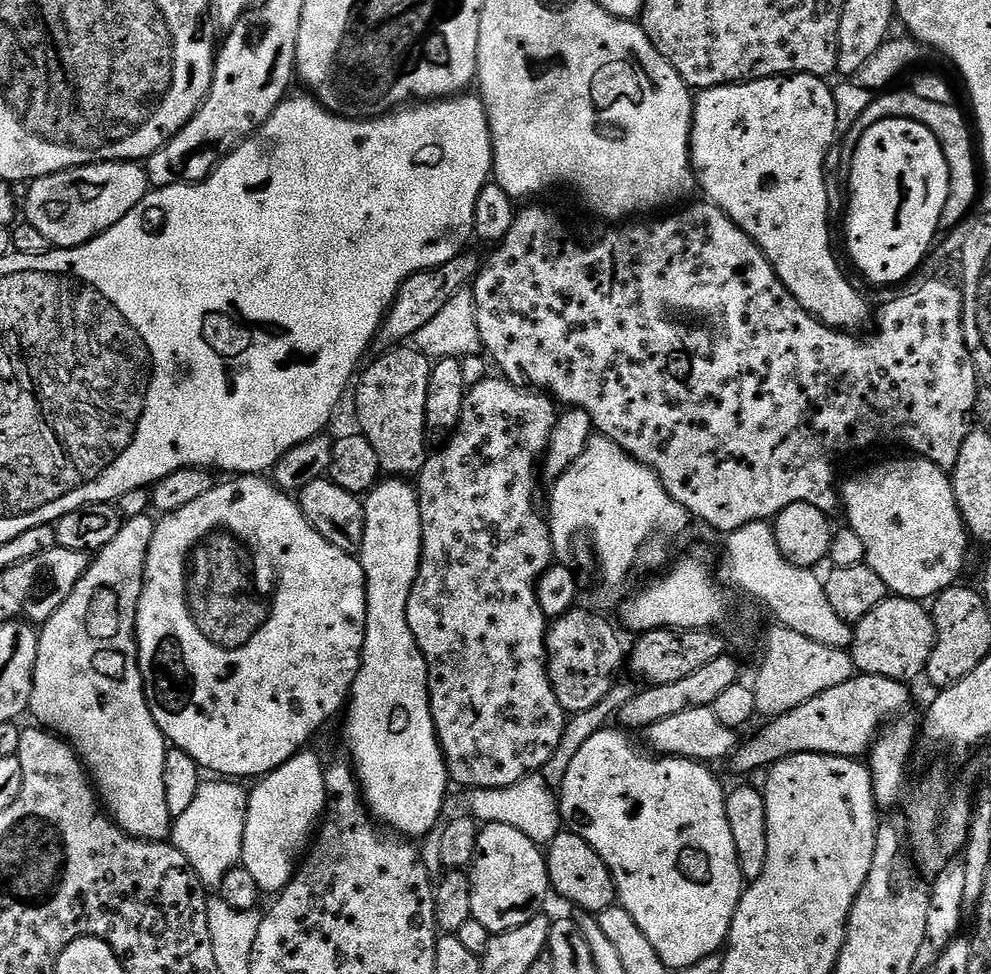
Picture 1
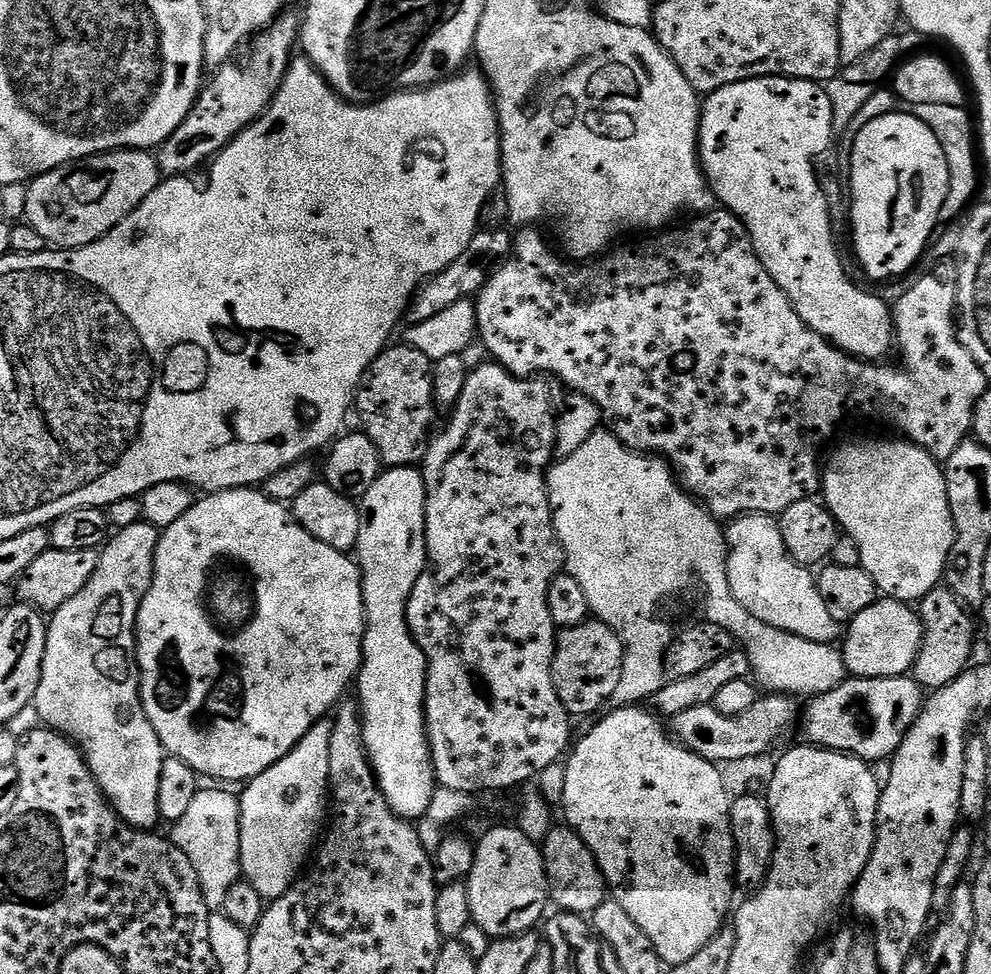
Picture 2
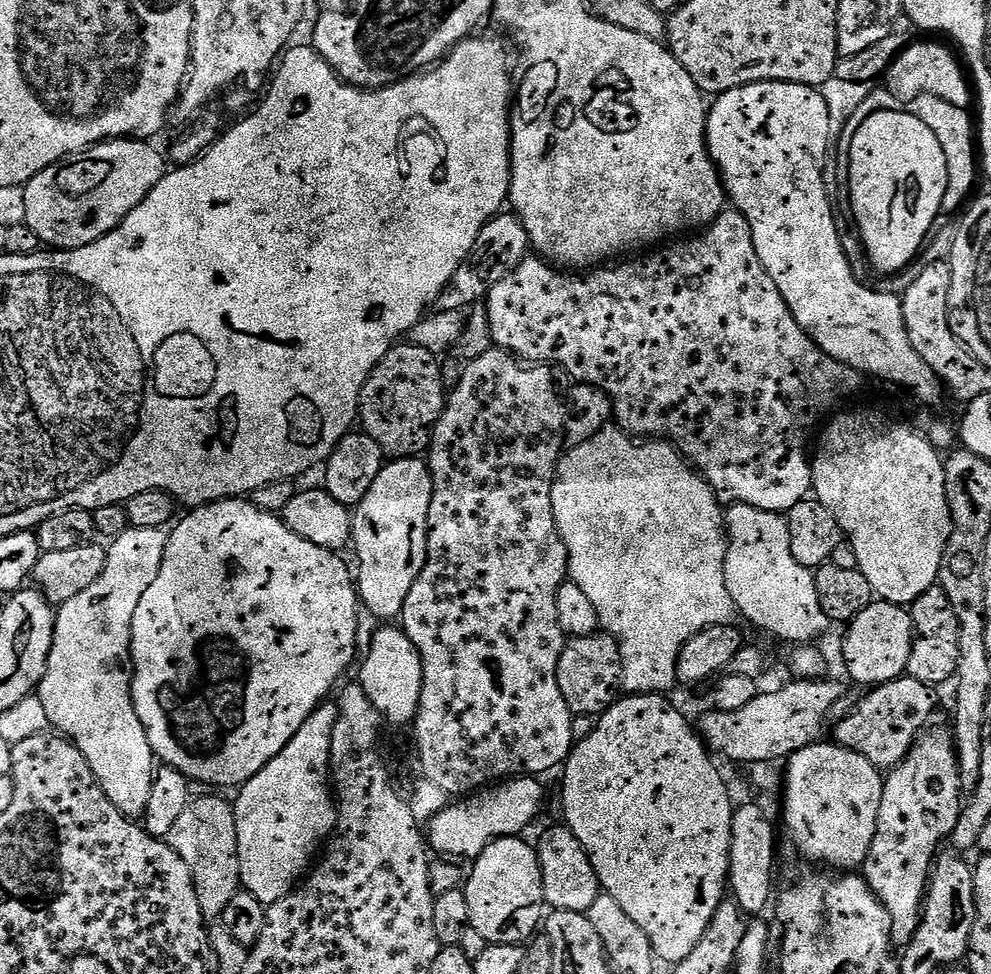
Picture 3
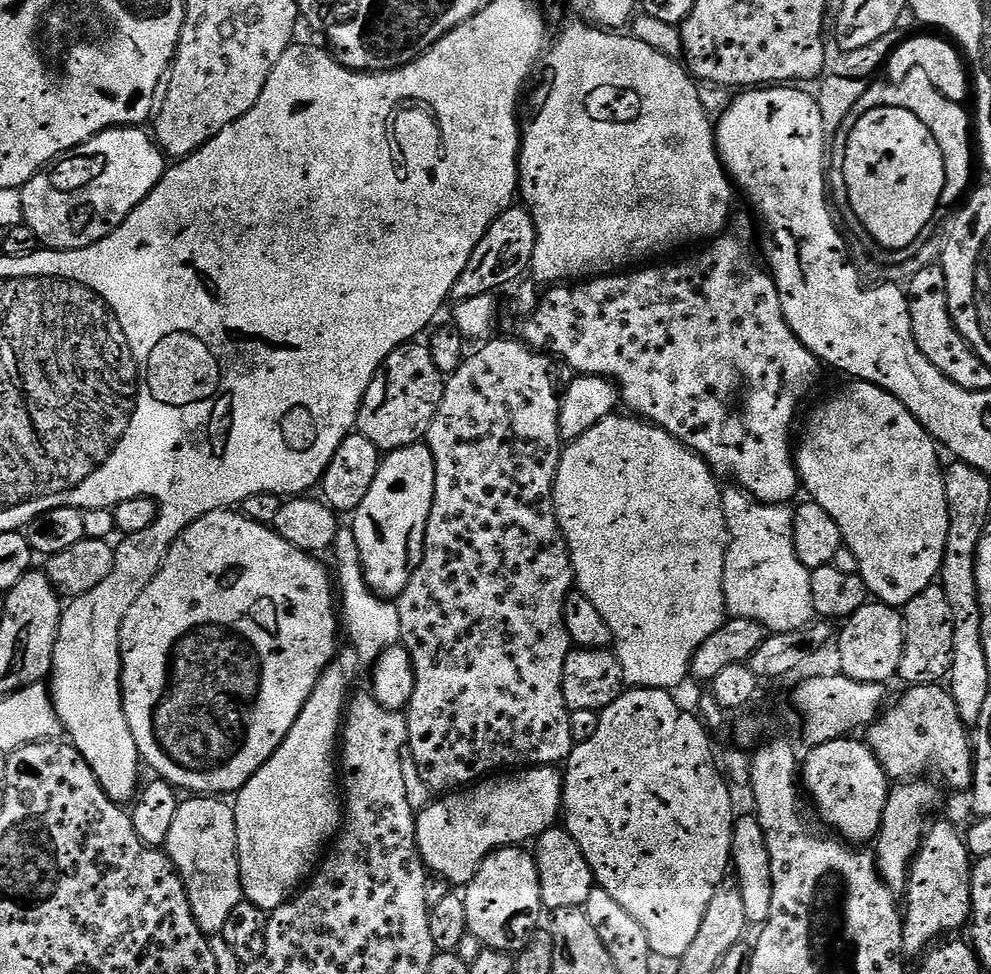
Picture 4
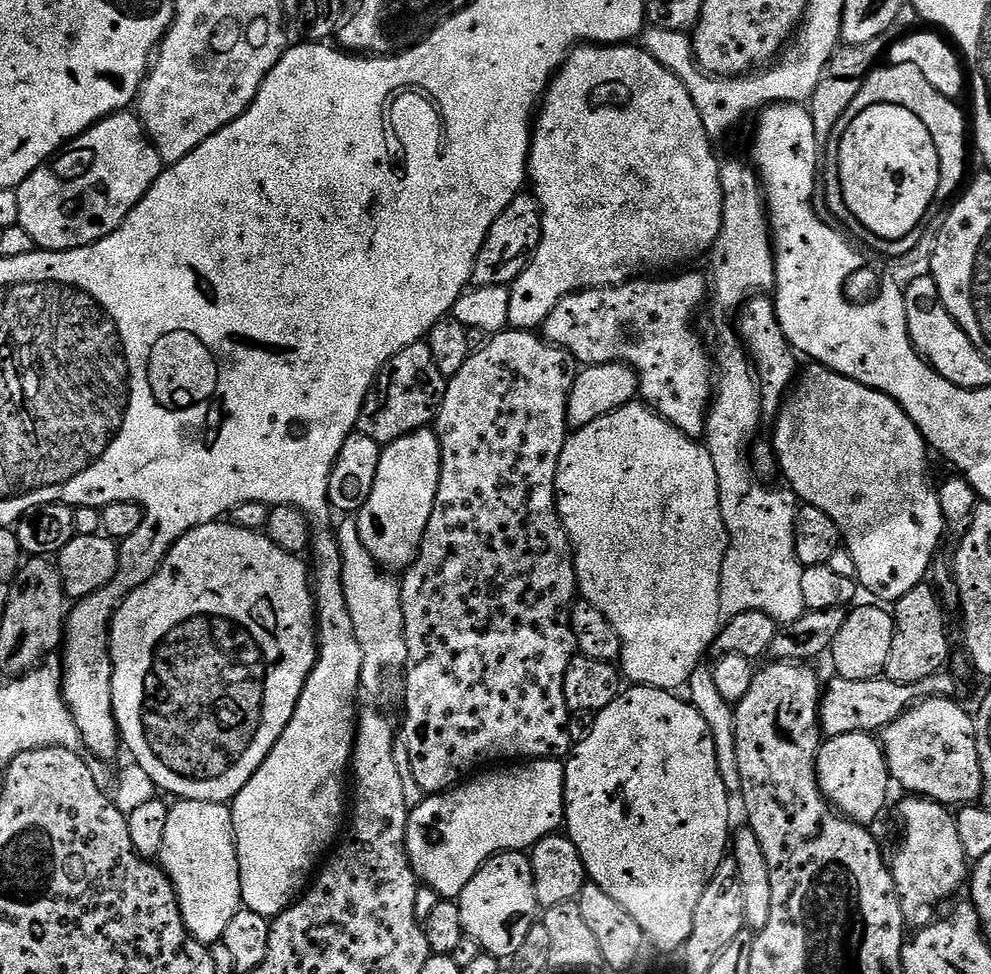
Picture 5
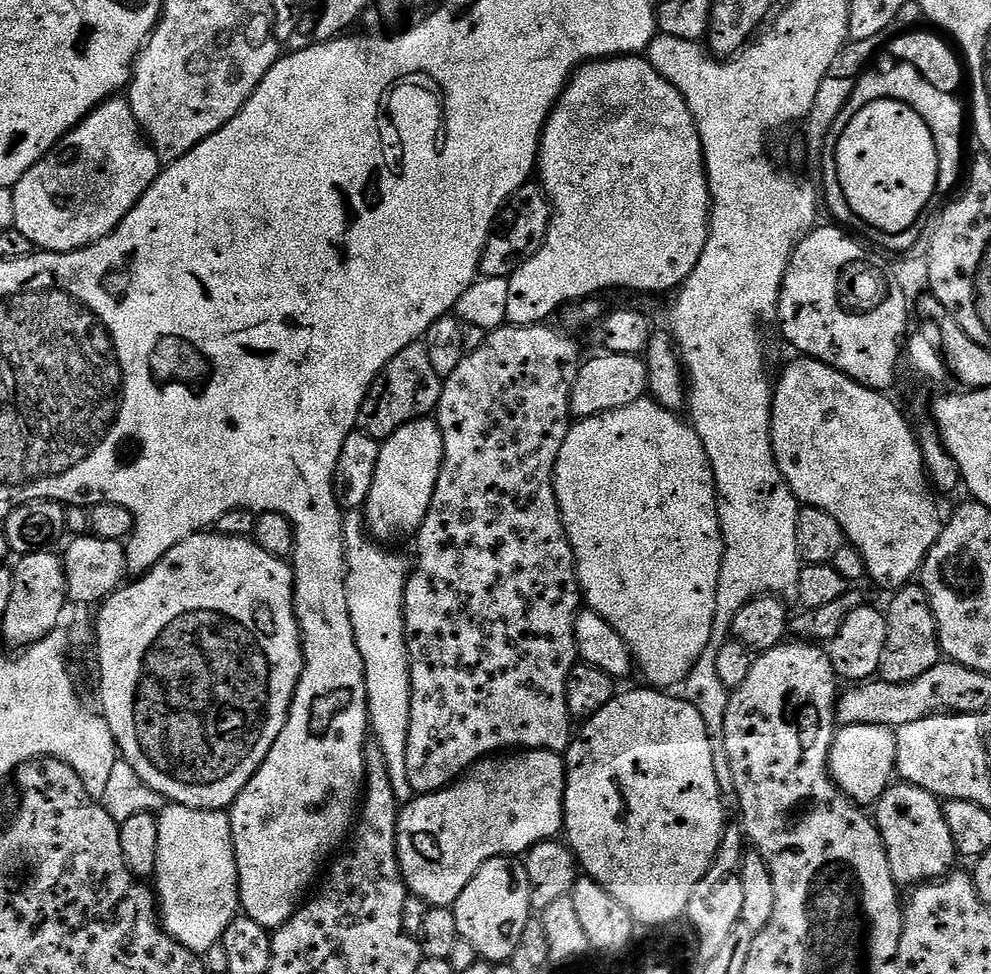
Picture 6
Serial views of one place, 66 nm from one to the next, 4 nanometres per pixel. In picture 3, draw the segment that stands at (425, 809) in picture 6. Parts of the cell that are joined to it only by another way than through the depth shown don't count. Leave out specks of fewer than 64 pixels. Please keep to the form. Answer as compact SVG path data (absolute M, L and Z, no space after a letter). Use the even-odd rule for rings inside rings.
M518 776L469 795L459 802L449 803L427 825L426 840L431 851L444 858L472 862L492 840L503 836L520 836L523 828L531 826L532 819L544 804L544 788L540 783L539 779L531 776Z

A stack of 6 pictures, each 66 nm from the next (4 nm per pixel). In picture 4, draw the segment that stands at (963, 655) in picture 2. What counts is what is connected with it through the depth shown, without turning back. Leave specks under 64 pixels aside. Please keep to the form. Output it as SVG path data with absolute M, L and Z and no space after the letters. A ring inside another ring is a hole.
M933 582L929 588L922 590L902 609L904 617L904 653L898 673L899 679L904 679L905 685L935 684L943 681L952 671L952 659L954 658L954 622L950 614L950 602L946 602L946 594L939 583Z

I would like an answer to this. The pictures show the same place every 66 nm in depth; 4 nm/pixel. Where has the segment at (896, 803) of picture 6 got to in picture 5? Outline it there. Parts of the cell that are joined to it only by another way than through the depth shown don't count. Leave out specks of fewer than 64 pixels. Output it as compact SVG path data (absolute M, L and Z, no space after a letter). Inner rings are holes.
M908 794L900 804L900 820L904 823L904 837L896 848L896 857L891 857L890 867L896 892L900 895L902 918L909 929L919 930L937 919L936 907L943 900L951 901L960 887L967 885L970 880L970 861L962 850L962 842L958 835L956 817L945 805L927 796Z

